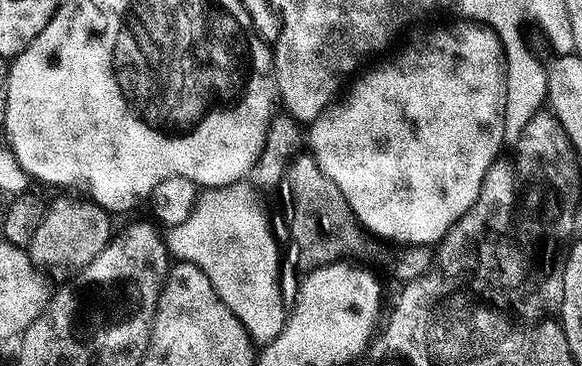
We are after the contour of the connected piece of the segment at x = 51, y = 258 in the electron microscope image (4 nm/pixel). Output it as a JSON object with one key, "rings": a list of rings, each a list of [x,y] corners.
{"rings":[[[64,194],[61,200],[50,203],[44,209],[42,222],[34,230],[34,238],[27,246],[27,253],[33,264],[41,270],[47,268],[80,268],[87,269],[112,241],[114,227],[113,217],[87,198],[77,198]]]}

